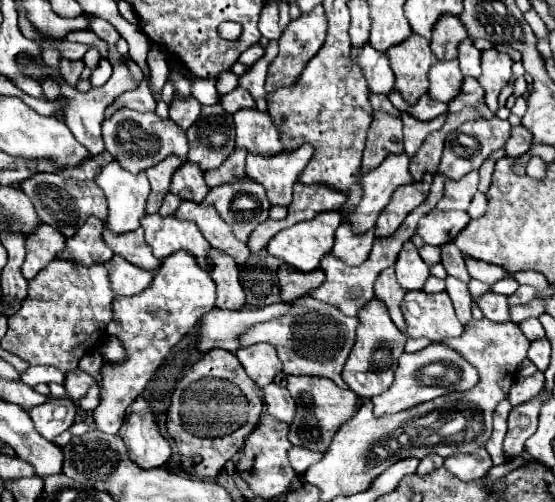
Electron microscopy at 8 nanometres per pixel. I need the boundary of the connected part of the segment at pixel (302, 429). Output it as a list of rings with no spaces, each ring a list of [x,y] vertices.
[[[288,375],[288,391],[292,399],[298,403],[298,421],[294,421],[288,433],[290,443],[324,453],[338,427],[356,413],[356,403],[358,403],[356,393],[344,391],[336,387],[334,381],[314,375]]]

